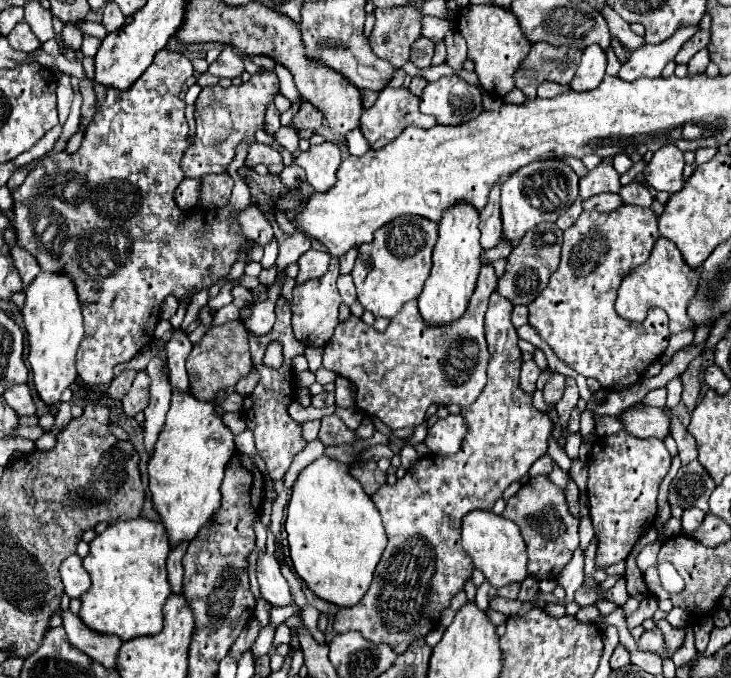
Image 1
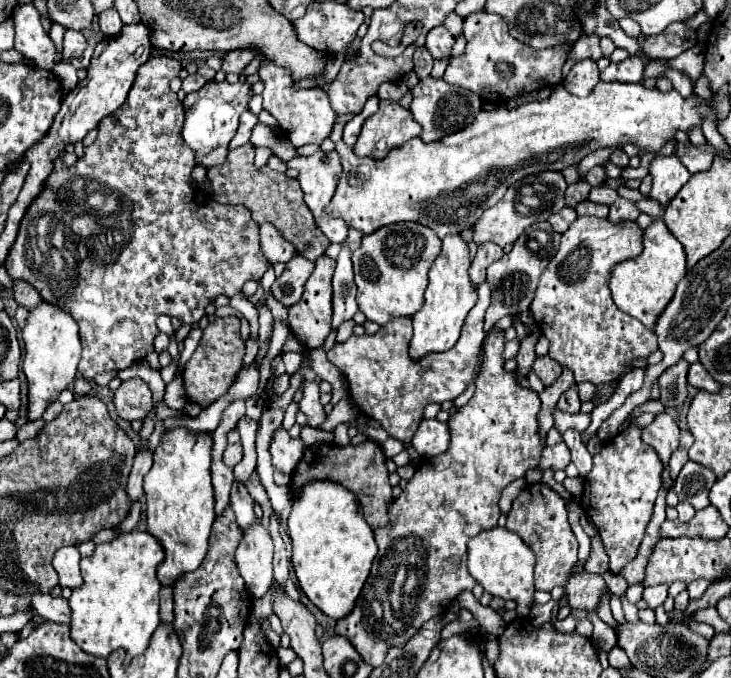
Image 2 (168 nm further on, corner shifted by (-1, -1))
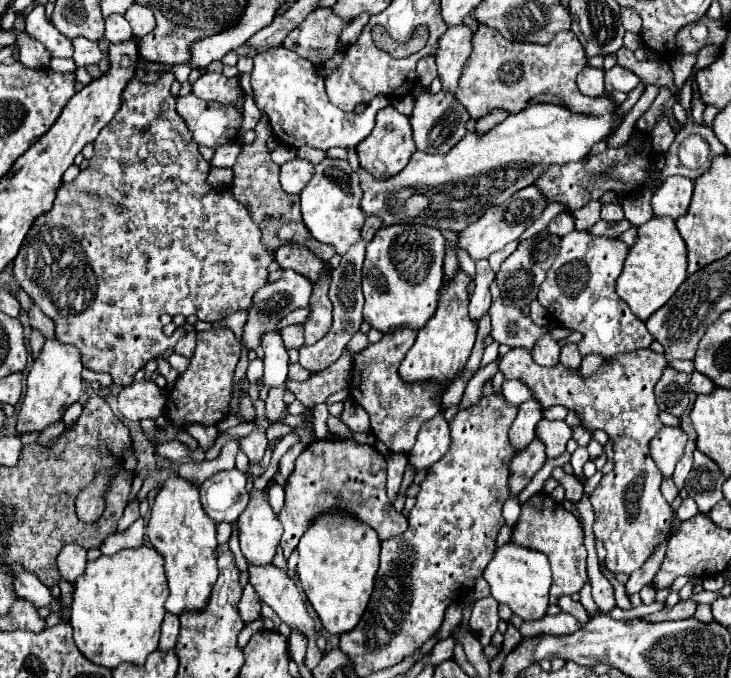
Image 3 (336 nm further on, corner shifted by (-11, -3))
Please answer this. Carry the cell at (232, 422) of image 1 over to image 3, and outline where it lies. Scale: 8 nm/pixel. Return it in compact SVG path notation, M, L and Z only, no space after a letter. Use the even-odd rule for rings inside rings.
M256 400L256 402L254 402L254 408L256 428L254 428L248 436L240 438L238 444L240 444L242 452L248 456L248 460L254 462L254 464L258 464L258 462L262 462L262 458L264 458L264 450L266 450L266 444L268 444L268 440L266 440L266 430L268 430L268 426L270 426L270 422L266 420L265 403L262 402L262 400Z

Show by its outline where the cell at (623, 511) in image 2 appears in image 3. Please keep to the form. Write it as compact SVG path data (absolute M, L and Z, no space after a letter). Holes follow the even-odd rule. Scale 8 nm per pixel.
M512 348L500 358L500 370L504 372L506 380L522 380L544 408L562 404L568 410L576 410L582 416L582 422L586 422L588 430L600 428L614 440L614 468L610 474L602 476L600 484L590 494L596 514L594 534L604 542L608 552L606 568L612 574L632 574L636 568L640 568L652 554L652 548L656 548L670 530L674 512L660 492L662 474L648 450L650 440L662 428L658 420L654 386L664 368L664 354L656 354L650 348L636 350L632 354L618 354L616 362L608 366L608 374L600 374L596 370L590 378L582 378L580 372L564 370L560 364L546 370L532 360L528 350L520 348Z

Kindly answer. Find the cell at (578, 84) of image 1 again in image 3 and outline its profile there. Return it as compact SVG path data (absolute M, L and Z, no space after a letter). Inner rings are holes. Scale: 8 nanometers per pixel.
M586 66L578 78L578 90L586 96L602 96L604 94L604 70L602 68L592 68Z

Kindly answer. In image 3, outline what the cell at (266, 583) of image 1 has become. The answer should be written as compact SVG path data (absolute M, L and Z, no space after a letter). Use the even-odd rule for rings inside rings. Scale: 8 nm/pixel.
M250 492L248 508L238 518L240 548L248 564L268 566L276 556L276 548L282 536L278 516L264 500L262 492Z

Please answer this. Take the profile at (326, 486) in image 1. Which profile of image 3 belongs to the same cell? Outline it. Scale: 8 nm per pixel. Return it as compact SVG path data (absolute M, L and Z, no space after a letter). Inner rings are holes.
M324 512L310 522L298 544L298 578L302 590L330 634L352 630L366 610L378 572L380 538L372 526L346 512Z

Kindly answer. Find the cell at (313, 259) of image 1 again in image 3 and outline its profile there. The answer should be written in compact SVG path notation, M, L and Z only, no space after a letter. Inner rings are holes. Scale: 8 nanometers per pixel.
M282 270L282 276L278 282L274 284L266 284L264 288L260 288L254 296L254 304L250 308L250 316L248 316L248 322L244 326L244 344L254 350L258 344L260 344L260 336L264 332L270 332L276 328L276 322L280 318L284 318L288 312L292 310L298 310L298 308L306 308L308 306L308 300L310 300L310 294L312 294L312 282L302 276L302 274L296 274L294 270Z

